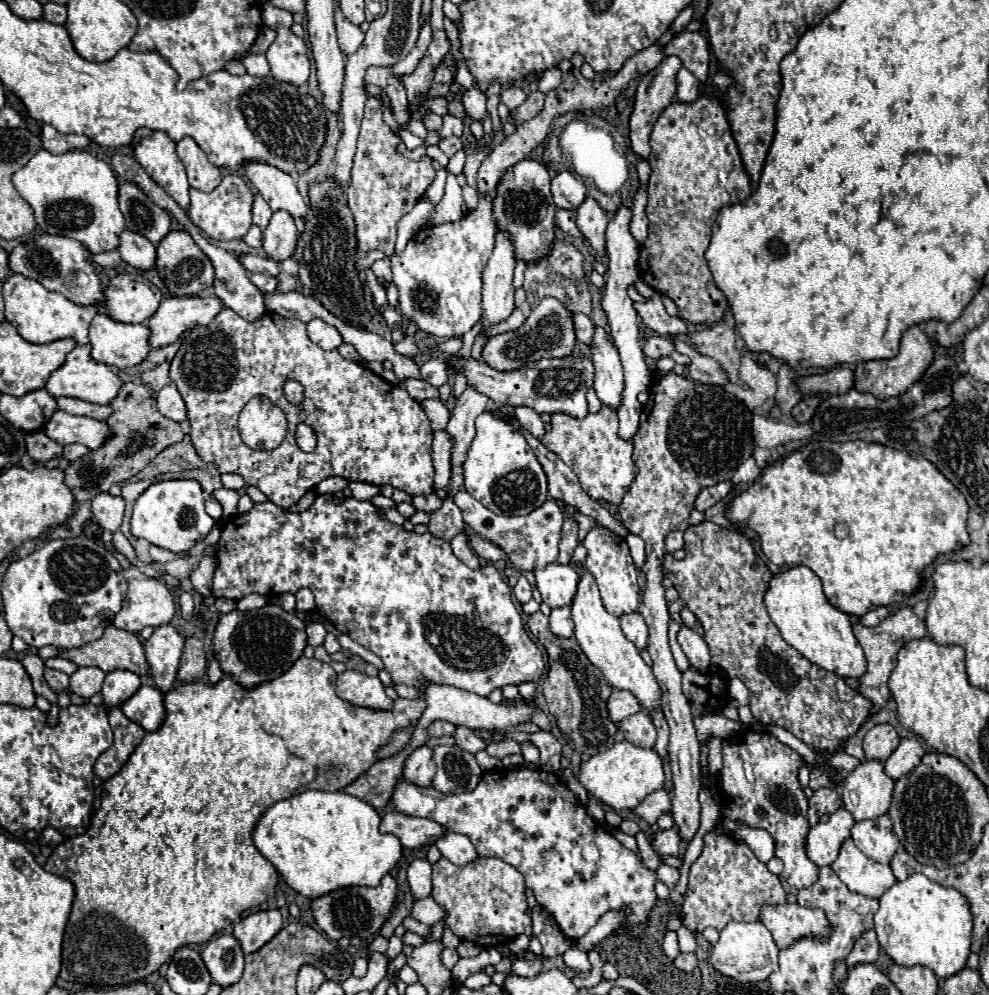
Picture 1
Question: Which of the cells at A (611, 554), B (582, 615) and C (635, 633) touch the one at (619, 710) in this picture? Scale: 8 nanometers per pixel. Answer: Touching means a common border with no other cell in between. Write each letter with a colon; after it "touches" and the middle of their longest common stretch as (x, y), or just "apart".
A: apart
B: touches (633, 695)
C: apart

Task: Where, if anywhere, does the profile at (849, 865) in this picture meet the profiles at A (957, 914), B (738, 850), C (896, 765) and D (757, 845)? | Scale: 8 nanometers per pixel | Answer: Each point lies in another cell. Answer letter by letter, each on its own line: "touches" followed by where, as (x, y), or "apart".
A: touches (887, 889)
B: apart
C: apart
D: apart

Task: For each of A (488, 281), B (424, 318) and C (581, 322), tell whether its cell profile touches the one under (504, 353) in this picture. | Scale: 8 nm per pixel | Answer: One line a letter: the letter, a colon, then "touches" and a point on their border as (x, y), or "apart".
A: touches (483, 347)
B: apart
C: touches (572, 327)

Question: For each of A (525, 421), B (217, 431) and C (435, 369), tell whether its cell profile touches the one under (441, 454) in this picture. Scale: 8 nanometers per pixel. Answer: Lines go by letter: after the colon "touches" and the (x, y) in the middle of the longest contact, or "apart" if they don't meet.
A: apart
B: touches (432, 460)
C: apart

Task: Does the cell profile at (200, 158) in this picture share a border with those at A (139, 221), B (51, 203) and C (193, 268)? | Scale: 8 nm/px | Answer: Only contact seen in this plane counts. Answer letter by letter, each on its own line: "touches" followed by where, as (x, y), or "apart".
A: apart
B: apart
C: apart

